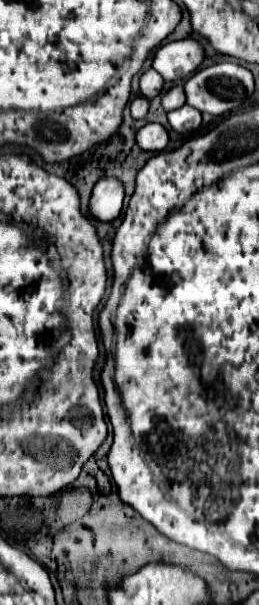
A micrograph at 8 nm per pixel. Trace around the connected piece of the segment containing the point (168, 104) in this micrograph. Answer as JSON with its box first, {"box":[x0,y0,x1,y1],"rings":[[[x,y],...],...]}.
{"box":[162,85,186,111],"rings":[[[174,85],[172,89],[168,89],[164,95],[162,95],[162,107],[164,111],[174,111],[178,107],[182,107],[186,101],[184,101],[184,91],[180,85]]]}

